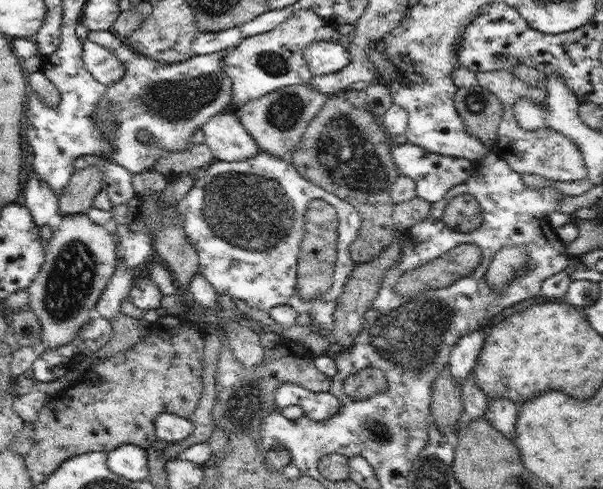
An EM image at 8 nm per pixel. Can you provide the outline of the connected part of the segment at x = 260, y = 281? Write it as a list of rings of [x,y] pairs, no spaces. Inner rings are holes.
[[[265,151],[249,160],[212,162],[183,200],[183,231],[197,250],[199,274],[219,295],[245,301],[249,307],[265,312],[287,304],[298,314],[309,313],[320,333],[333,330],[335,303],[356,264],[350,258],[349,247],[359,237],[363,222],[352,204],[309,182],[293,166],[290,155],[278,157]],[[315,199],[323,199],[336,208],[340,222],[337,263],[331,289],[313,301],[303,301],[296,287],[298,253],[305,213]]]

